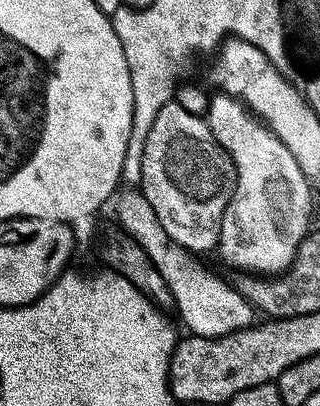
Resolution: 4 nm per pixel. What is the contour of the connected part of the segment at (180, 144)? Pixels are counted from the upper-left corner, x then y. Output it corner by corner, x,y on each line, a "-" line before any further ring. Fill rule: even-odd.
177,103
161,107
145,142
141,192
173,243
194,255
214,254
238,178
230,153
213,139
213,131
204,118
189,115

